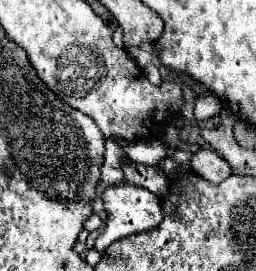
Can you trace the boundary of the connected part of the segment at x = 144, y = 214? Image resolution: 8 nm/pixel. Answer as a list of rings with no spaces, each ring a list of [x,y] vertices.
[[[111,185],[101,193],[105,211],[109,215],[109,221],[105,225],[105,229],[101,231],[101,235],[95,241],[95,249],[101,253],[105,247],[109,247],[113,241],[121,239],[121,237],[129,237],[133,233],[141,233],[147,231],[149,227],[155,227],[157,223],[161,223],[163,213],[161,213],[161,205],[159,205],[159,197],[153,195],[151,191],[137,187],[137,185]]]

